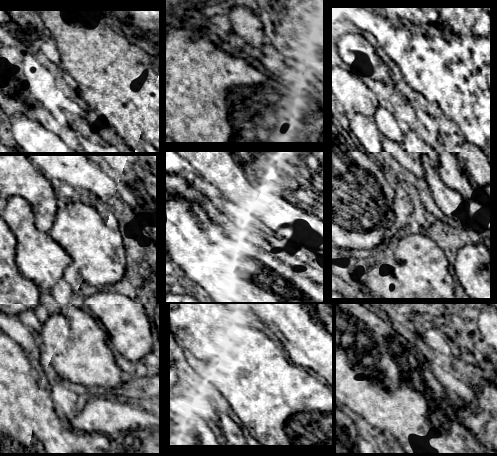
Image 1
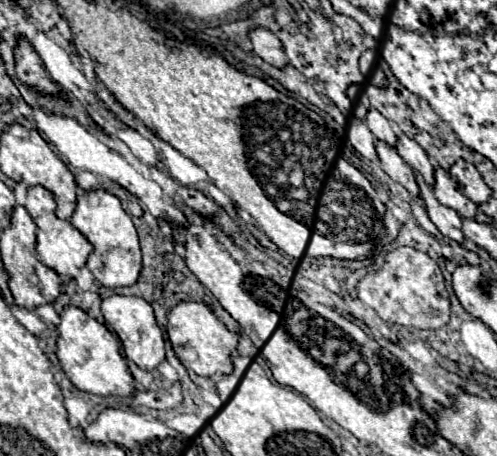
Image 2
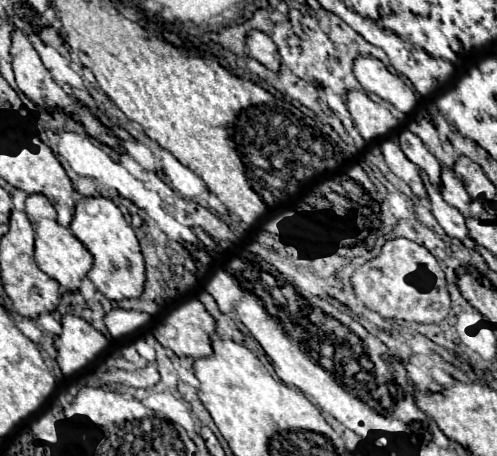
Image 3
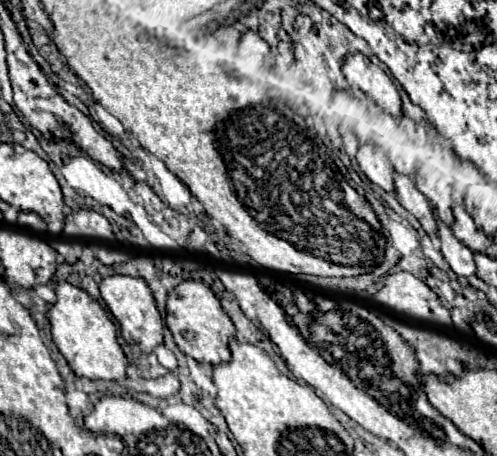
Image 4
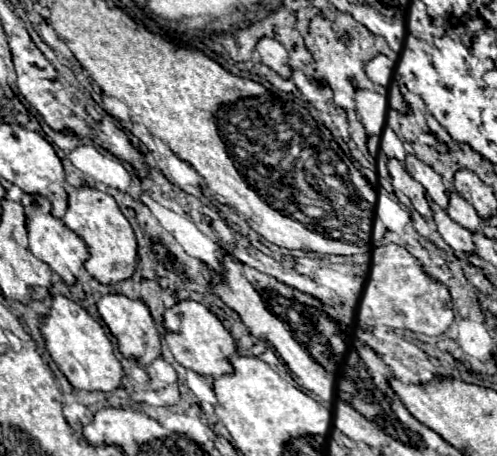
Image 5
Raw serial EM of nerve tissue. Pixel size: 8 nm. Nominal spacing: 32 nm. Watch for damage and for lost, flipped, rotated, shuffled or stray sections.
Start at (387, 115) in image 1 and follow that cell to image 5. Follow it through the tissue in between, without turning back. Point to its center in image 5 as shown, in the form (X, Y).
(389, 142)

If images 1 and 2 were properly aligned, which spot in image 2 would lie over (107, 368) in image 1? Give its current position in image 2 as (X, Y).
(123, 378)

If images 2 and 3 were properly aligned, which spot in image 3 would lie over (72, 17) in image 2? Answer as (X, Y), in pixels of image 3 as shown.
(71, 20)

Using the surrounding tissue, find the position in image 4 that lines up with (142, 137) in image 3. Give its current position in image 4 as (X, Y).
(135, 145)

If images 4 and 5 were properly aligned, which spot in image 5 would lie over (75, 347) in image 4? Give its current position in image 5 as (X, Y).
(74, 361)

